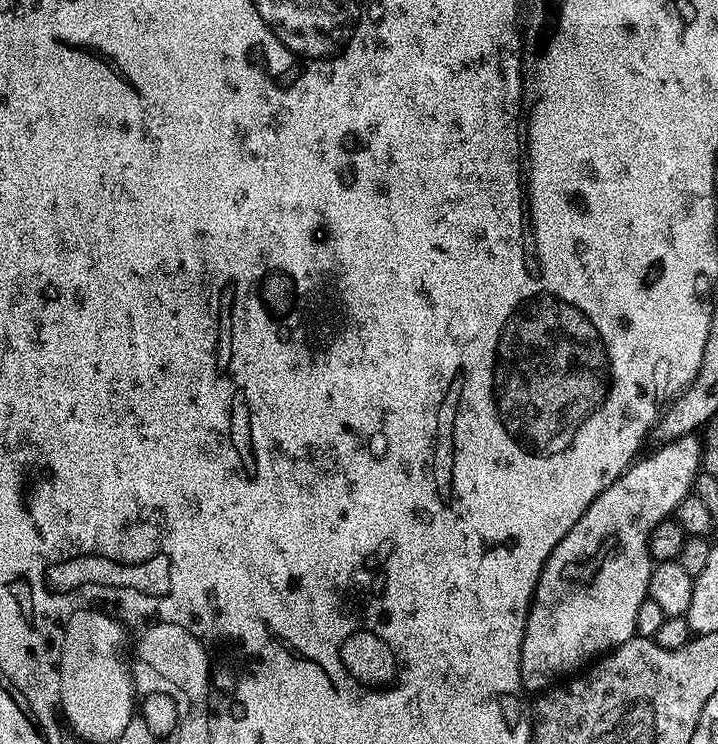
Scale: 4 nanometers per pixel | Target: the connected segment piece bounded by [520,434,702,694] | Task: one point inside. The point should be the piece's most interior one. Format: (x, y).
(586, 603)

